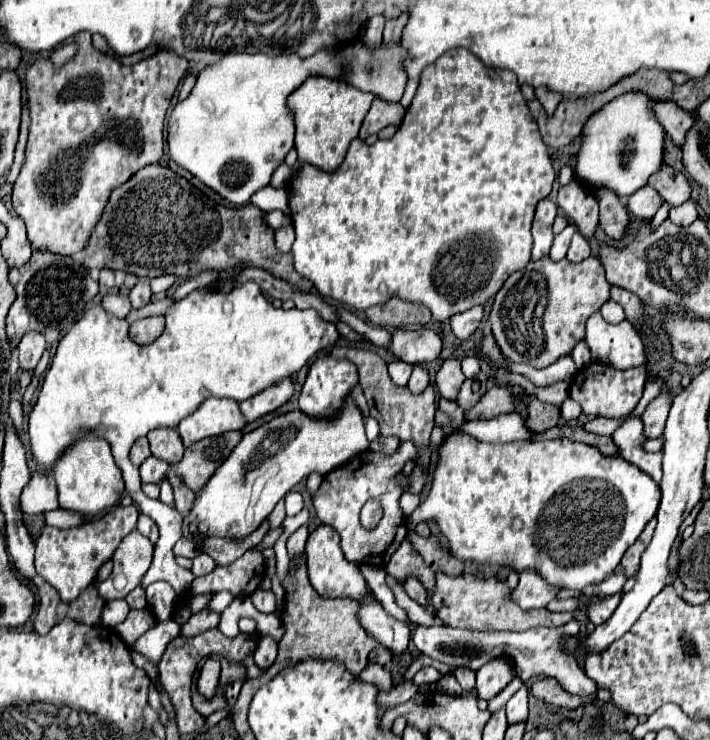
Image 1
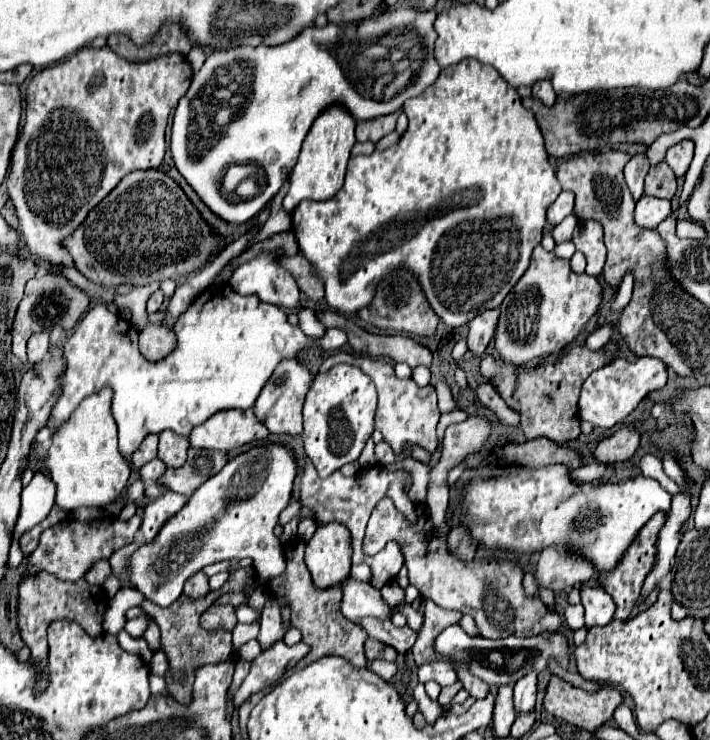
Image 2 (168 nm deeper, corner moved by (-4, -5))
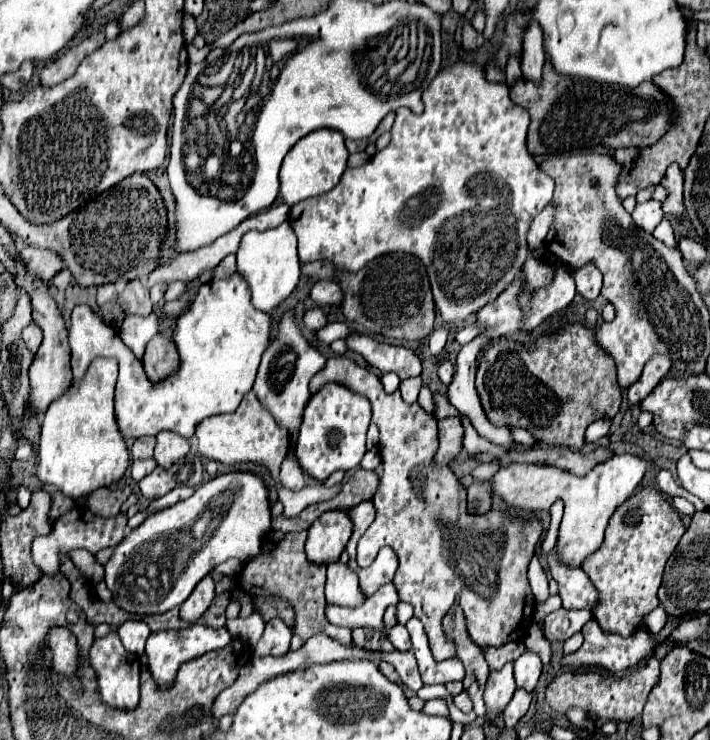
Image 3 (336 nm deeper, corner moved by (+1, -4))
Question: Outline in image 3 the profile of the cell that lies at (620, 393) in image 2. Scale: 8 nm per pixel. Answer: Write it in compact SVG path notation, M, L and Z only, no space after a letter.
M657 356L657 358L651 358L643 372L641 372L641 378L629 386L627 390L627 400L629 404L639 404L647 394L651 394L651 390L667 376L671 368L671 360L665 358L665 356Z

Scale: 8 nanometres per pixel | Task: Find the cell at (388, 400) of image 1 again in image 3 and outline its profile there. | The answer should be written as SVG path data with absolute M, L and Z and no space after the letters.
M333 356L327 360L325 368L319 370L310 380L311 394L315 394L325 382L341 382L371 400L373 406L373 422L379 426L379 454L383 462L383 476L379 488L373 496L373 504L377 516L373 524L365 530L357 546L357 564L361 568L369 566L381 546L391 546L399 558L399 568L395 574L395 586L399 598L409 602L415 608L415 616L423 622L427 632L429 645L434 658L446 660L456 657L453 642L446 639L446 634L440 625L445 610L449 610L455 602L463 608L467 618L469 636L479 646L503 646L511 640L523 640L529 626L533 624L535 598L527 580L527 566L531 556L535 554L535 546L541 538L541 524L537 518L521 522L503 512L487 512L483 516L473 516L467 512L465 488L457 480L455 474L441 474L441 468L431 466L431 458L439 446L437 440L437 418L431 412L425 412L419 402L407 404L401 398L401 392L395 390L387 394L377 374L359 366L347 356Z

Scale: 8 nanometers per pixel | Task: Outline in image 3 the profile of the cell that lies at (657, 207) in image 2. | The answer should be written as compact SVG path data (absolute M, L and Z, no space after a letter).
M647 200L643 204L637 204L633 210L633 222L643 228L645 232L653 232L655 226L663 220L663 210L661 210L661 202L657 200Z

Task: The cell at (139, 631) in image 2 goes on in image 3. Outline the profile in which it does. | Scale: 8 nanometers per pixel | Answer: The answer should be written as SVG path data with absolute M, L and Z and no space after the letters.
M127 620L117 628L117 634L119 634L125 650L129 650L133 654L143 654L149 632L151 630L145 624L145 620Z

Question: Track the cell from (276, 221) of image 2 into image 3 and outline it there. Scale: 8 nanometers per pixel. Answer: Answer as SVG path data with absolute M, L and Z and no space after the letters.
M230 254L225 257L215 268L213 272L213 279L223 279L236 271L236 256Z

